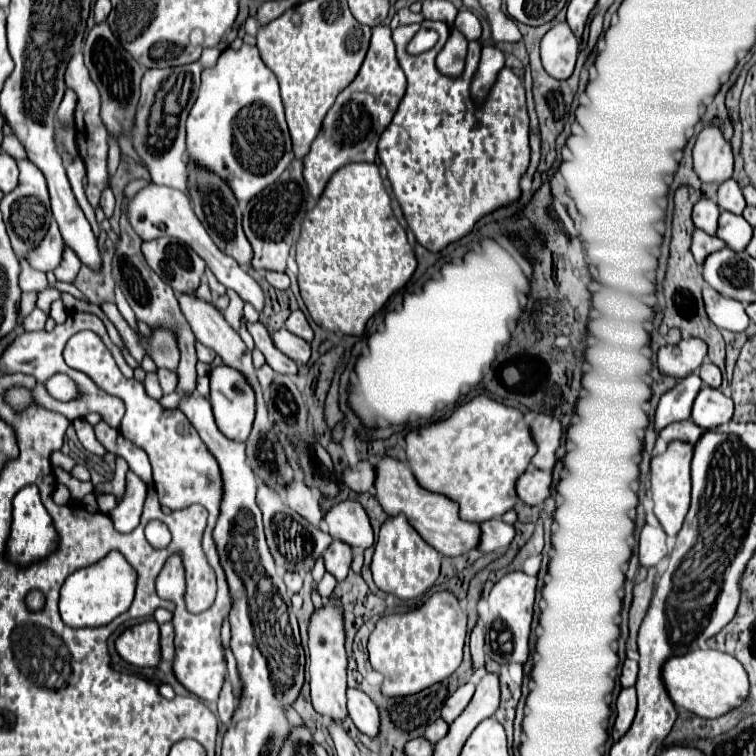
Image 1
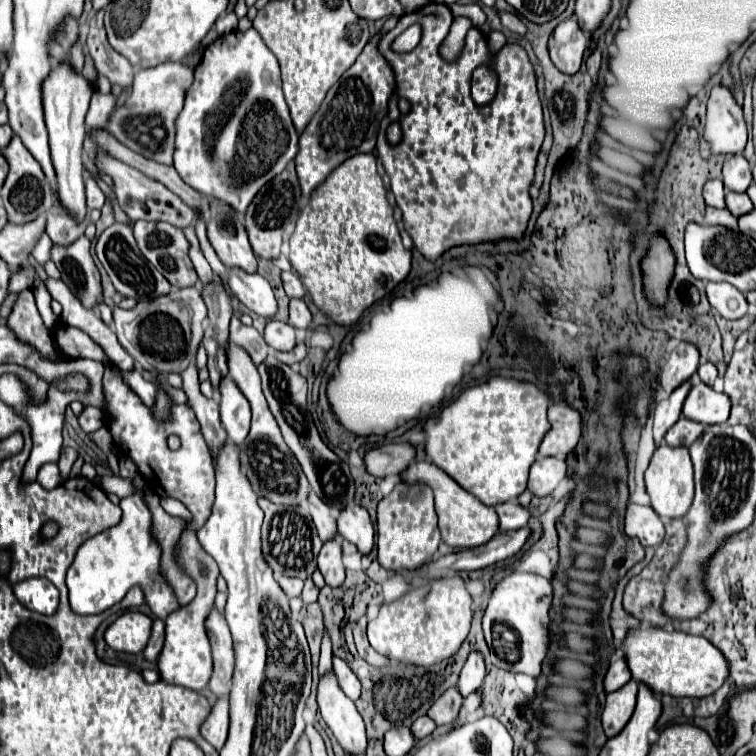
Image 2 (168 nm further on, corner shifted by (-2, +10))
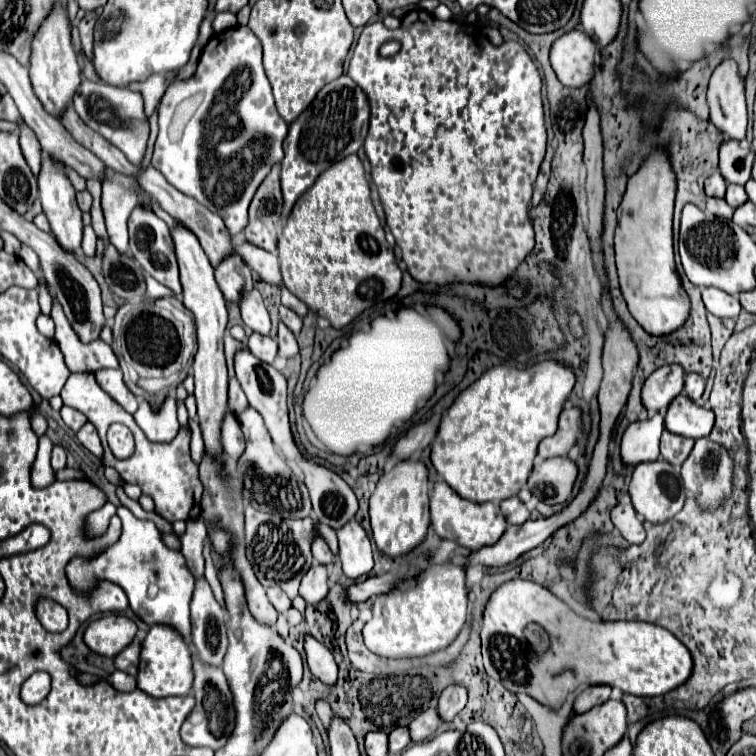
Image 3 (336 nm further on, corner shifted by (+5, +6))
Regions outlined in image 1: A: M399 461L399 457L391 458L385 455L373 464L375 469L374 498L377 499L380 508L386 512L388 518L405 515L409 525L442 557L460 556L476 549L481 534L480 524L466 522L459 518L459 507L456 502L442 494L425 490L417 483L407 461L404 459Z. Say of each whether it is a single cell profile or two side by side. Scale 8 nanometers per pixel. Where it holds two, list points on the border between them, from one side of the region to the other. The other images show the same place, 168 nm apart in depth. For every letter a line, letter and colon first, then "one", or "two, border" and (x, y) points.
A: one

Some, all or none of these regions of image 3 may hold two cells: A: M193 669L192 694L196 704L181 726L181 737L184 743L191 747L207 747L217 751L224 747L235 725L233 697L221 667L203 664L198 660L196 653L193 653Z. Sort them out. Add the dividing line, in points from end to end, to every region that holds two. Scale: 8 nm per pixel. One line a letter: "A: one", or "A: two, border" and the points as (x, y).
A: one

